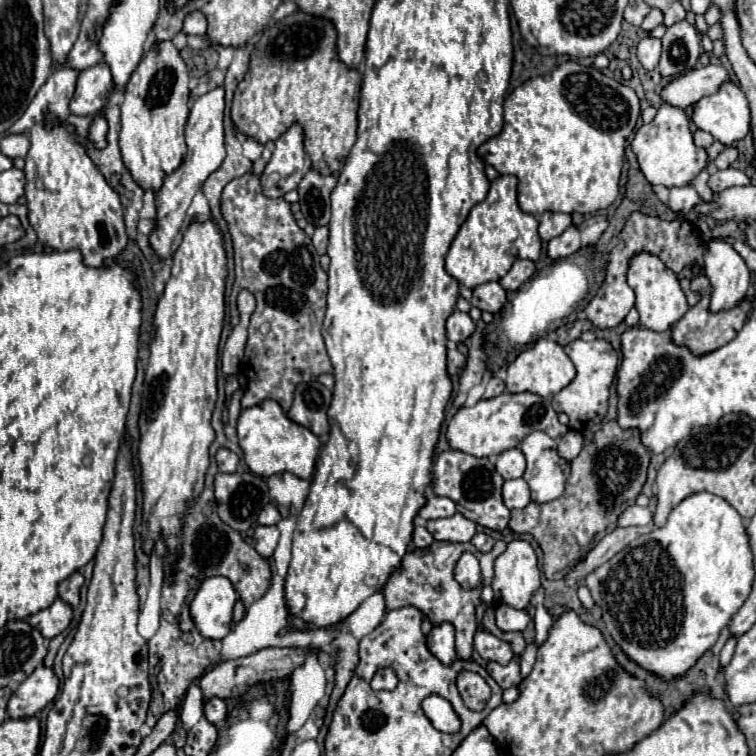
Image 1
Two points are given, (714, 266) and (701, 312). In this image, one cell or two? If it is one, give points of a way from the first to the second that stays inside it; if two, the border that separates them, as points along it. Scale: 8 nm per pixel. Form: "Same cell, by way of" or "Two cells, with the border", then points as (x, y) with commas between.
Two cells, with the border (704, 274), (709, 278), (712, 285), (711, 311), (731, 310), (742, 302), (744, 296), (749, 295)

